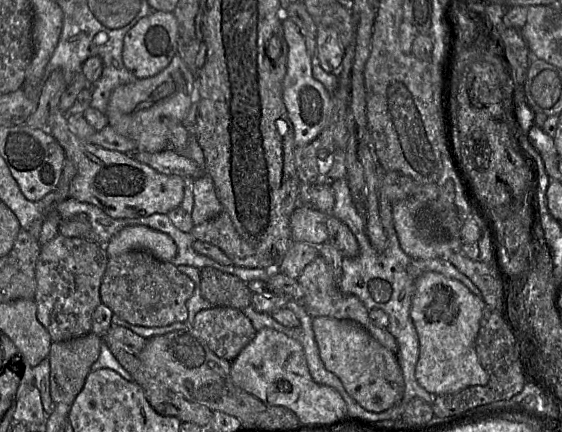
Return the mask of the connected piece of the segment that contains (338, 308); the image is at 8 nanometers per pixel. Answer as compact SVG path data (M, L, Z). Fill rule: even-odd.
M320 255L304 268L297 280L304 291L303 306L310 317L313 319L331 317L354 321L364 327L375 340L389 351L397 353L398 344L395 337L387 328L380 328L373 324L369 317L369 310L356 296L341 292L334 282L330 269Z

